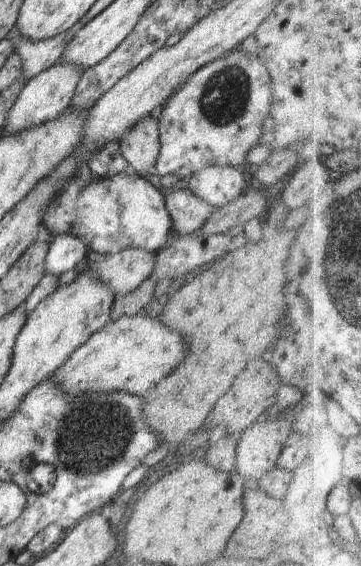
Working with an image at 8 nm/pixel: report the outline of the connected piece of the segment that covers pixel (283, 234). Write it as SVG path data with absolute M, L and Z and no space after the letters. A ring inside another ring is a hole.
M279 231L257 243L247 241L245 246L232 248L212 262L207 270L195 275L187 287L177 290L165 310L158 313L167 329L187 329L183 335L189 343L189 353L185 361L175 367L177 371L173 375L169 373L141 397L145 405L143 419L159 437L160 445L180 448L185 439L188 441L193 431L203 425L207 419L205 415L213 409L217 399L233 385L233 377L237 377L233 367L243 369L247 361L245 351L251 357L255 355L255 359L261 359L265 347L277 339L277 323L287 311L285 301L277 301L277 293L287 284L288 265L285 261L290 258L293 241L294 231ZM259 323L263 323L263 327L259 327Z

